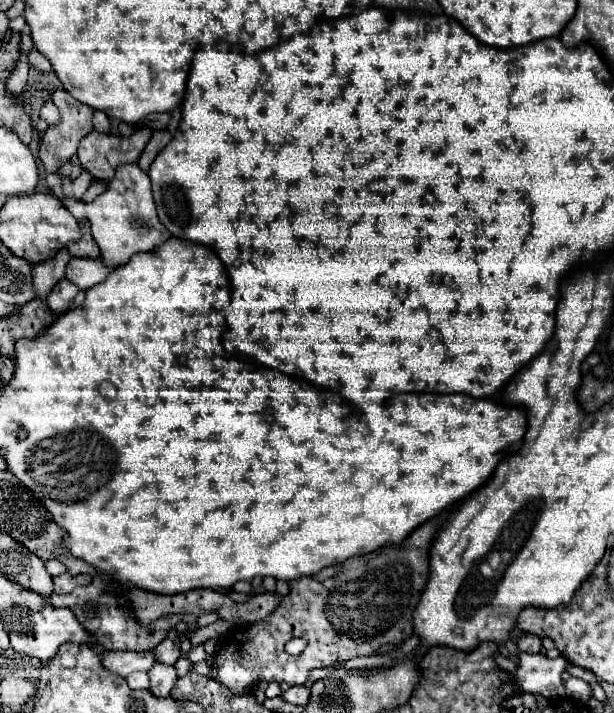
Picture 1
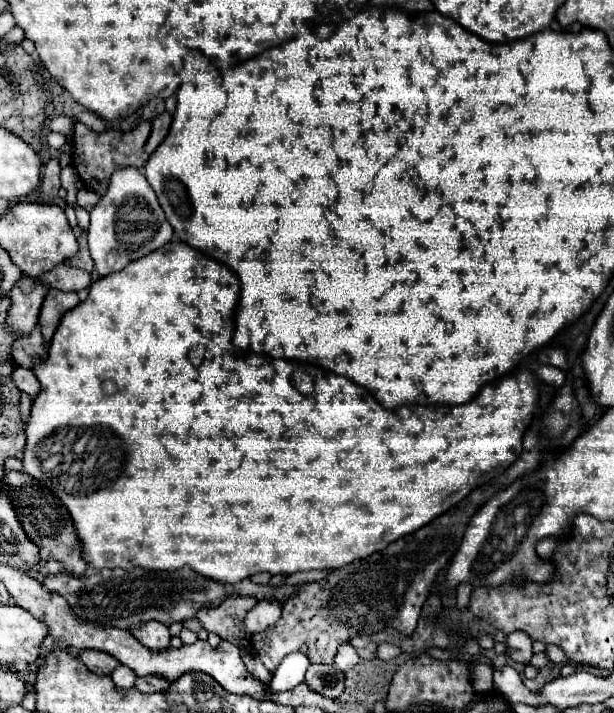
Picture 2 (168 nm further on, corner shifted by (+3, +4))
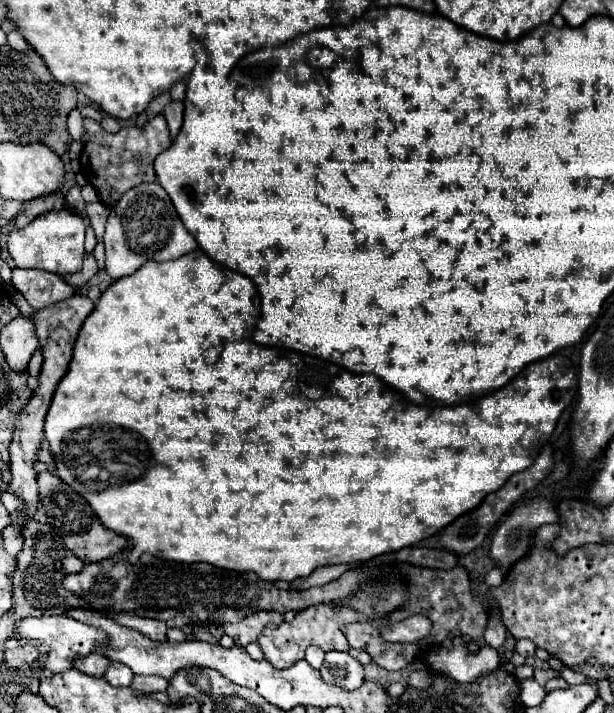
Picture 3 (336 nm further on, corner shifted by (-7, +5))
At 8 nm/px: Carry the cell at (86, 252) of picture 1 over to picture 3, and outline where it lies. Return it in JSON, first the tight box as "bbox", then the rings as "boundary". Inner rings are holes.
{"bbox":[65,252,99,286],"boundary":[[[87,252],[85,254],[85,262],[83,262],[83,268],[79,270],[79,272],[75,272],[75,274],[67,274],[65,276],[65,280],[69,282],[69,284],[75,284],[75,286],[83,286],[83,284],[87,284],[95,274],[97,274],[97,270],[99,270],[99,266],[97,266],[97,260],[95,260],[95,256],[91,254],[91,252]]]}

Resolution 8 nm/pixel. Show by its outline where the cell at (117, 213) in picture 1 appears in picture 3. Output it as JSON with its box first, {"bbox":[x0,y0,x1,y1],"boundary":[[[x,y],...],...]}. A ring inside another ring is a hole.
{"bbox":[103,182,197,280],"boundary":[[[157,182],[139,184],[121,196],[121,200],[109,212],[103,244],[105,272],[113,280],[129,276],[149,260],[175,260],[197,248],[195,238],[185,230],[167,192]]]}

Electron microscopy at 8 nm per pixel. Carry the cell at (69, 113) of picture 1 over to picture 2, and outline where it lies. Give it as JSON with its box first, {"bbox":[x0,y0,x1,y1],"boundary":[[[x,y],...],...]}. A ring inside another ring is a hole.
{"bbox":[39,159,61,203],"boundary":[[[51,159],[45,165],[43,183],[41,183],[41,189],[39,189],[39,203],[53,203],[53,199],[57,197],[57,191],[61,187],[59,173],[61,173],[61,167],[59,167],[57,159]]]}

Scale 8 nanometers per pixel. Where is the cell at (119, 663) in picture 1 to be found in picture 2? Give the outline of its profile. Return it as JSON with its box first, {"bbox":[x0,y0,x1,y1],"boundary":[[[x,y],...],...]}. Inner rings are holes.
{"bbox":[79,651,119,675],"boundary":[[[79,651],[79,661],[85,663],[85,667],[95,673],[95,675],[109,675],[119,663],[115,657],[109,657],[107,653],[101,651]]]}

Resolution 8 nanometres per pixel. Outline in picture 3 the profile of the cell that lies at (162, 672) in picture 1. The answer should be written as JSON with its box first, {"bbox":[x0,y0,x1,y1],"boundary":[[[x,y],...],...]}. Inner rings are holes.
{"bbox":[131,676,167,694],"boundary":[[[135,676],[131,688],[135,692],[141,694],[149,694],[149,692],[159,692],[159,690],[167,690],[167,680],[161,676]]]}

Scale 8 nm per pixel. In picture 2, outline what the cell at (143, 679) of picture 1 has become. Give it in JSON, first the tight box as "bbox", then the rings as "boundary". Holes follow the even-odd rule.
{"bbox":[111,665,135,689],"boundary":[[[117,665],[111,673],[111,679],[113,683],[119,687],[119,689],[133,689],[133,681],[135,681],[135,675],[129,667],[123,667],[123,665]]]}

